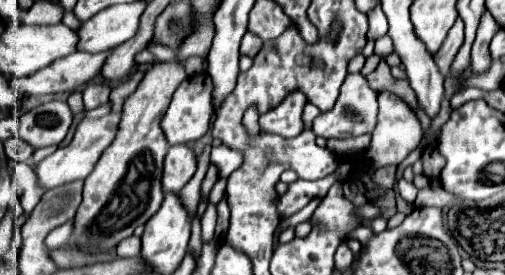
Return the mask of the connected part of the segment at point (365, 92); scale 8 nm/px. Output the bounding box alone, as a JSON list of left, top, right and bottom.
[314,74,378,140]

